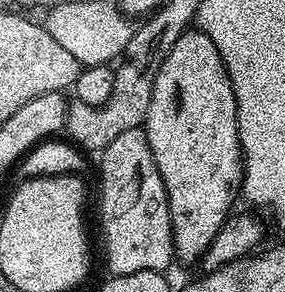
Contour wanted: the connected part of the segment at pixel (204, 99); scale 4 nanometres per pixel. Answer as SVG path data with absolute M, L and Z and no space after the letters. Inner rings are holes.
M188 31L179 36L177 43L173 43L173 47L169 51L169 55L165 55L165 59L157 71L157 79L153 83L153 99L149 99L145 128L149 151L153 155L153 163L157 163L157 171L165 183L165 191L169 199L171 238L175 244L175 257L178 260L198 262L205 250L213 243L213 239L217 237L217 233L221 231L221 227L232 216L231 204L234 203L235 197L237 201L237 194L243 184L243 148L239 142L239 128L237 127L237 99L233 95L233 87L229 75L225 71L225 63L221 59L217 47L213 47L213 39L209 39L209 35L198 31Z

